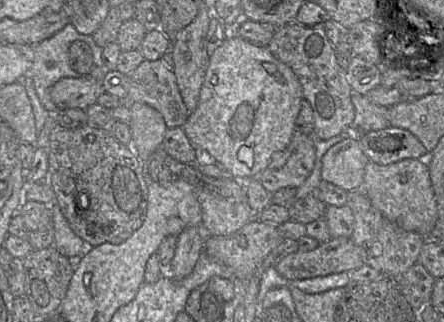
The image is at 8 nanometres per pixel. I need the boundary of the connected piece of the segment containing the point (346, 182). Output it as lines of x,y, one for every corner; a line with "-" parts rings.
348,132
348,137
332,146
322,158
322,180
347,192
360,190
369,161
360,147
358,135

